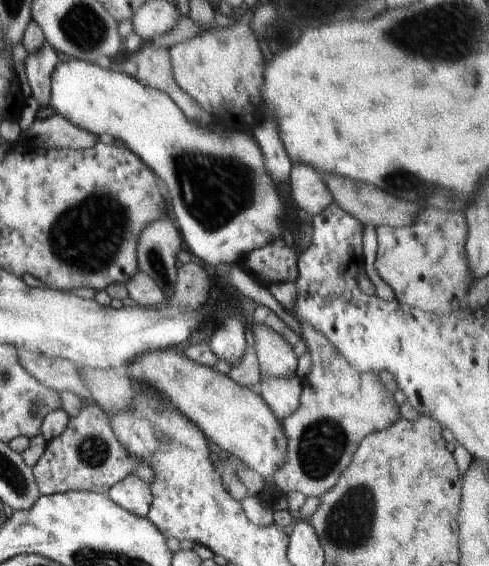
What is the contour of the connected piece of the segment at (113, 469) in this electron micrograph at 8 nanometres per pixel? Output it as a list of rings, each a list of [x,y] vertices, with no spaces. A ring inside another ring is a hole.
[[[86,403],[76,417],[70,417],[65,432],[46,444],[41,459],[32,467],[32,471],[38,489],[43,495],[68,493],[69,491],[89,491],[106,495],[114,484],[134,473],[139,465],[143,464],[140,464],[140,460],[117,440],[108,416],[97,404]]]

